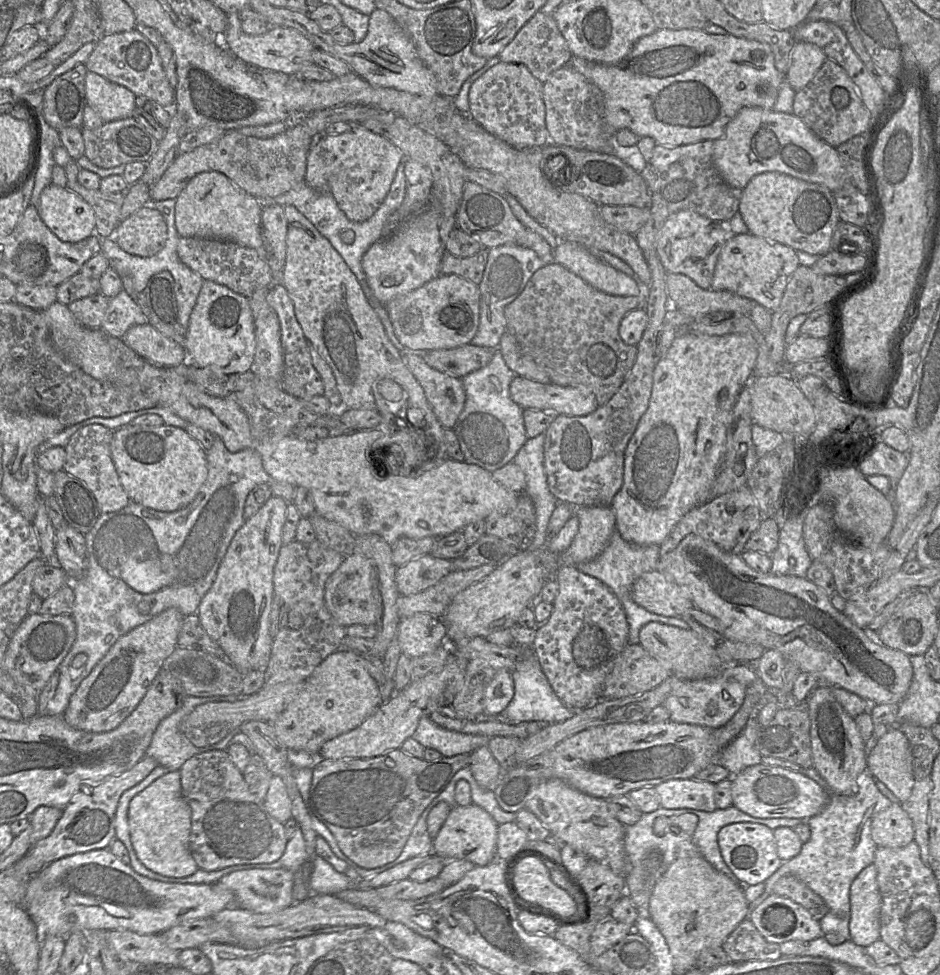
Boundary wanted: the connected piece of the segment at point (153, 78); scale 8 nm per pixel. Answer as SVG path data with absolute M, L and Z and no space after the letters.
M136 29L104 35L97 42L95 49L85 62L85 66L88 71L126 87L136 97L146 97L168 109L175 105L176 89L170 85L167 79L157 47Z

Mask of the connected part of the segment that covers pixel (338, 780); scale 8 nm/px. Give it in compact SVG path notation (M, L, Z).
M400 748L371 758L318 758L312 769L307 809L330 830L350 860L365 869L377 868L401 854L425 808L469 762L470 753L427 761Z

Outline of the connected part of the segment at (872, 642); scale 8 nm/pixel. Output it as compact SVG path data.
M696 534L687 535L673 551L661 556L657 570L685 588L695 607L717 619L725 639L759 644L765 650L778 650L785 661L794 662L801 672L812 673L822 684L843 688L872 705L899 704L909 690L913 678L910 656L878 642L868 629L859 628L843 612L833 607L830 597L822 588L806 578L757 572L740 555L726 552L714 542Z

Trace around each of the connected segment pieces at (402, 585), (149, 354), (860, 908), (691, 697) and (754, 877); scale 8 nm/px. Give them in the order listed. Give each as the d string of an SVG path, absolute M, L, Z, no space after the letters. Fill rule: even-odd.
M428 553L397 567L395 580L400 595L409 596L417 594L435 585L451 571L453 571L452 560L436 558Z
M149 323L130 327L122 341L141 358L156 366L180 367L189 363L184 347Z
M874 863L865 867L850 886L850 939L867 947L880 939L882 897Z
M733 663L715 677L681 682L663 702L670 720L717 729L725 725L740 709L746 688L756 680L753 663Z
M728 824L718 832L718 845L726 865L743 886L764 883L783 863L777 853L773 830L763 824Z

